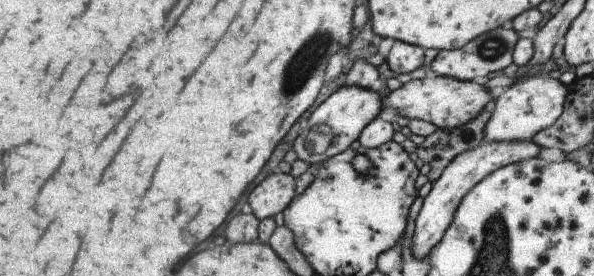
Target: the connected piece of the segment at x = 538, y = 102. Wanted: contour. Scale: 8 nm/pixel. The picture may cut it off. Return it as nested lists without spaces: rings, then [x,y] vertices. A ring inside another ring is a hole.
[[[547,74],[519,79],[495,100],[495,110],[484,129],[484,141],[532,140],[563,113],[567,90],[567,85],[561,80]]]

